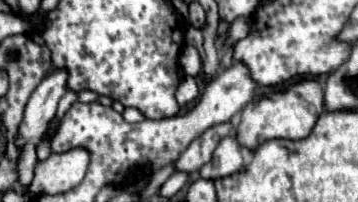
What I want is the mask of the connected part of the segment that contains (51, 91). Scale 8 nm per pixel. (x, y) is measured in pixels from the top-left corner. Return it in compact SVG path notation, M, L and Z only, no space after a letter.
M53 70L51 74L47 74L43 78L43 82L35 88L35 92L31 94L29 102L27 102L27 108L25 108L25 116L23 116L23 122L19 126L19 184L21 186L29 186L31 184L31 178L33 178L33 166L37 162L37 154L35 154L35 148L41 140L41 136L45 134L49 122L55 118L55 112L57 112L57 104L61 100L61 96L67 92L65 88L65 82L67 82L67 72L65 70Z

